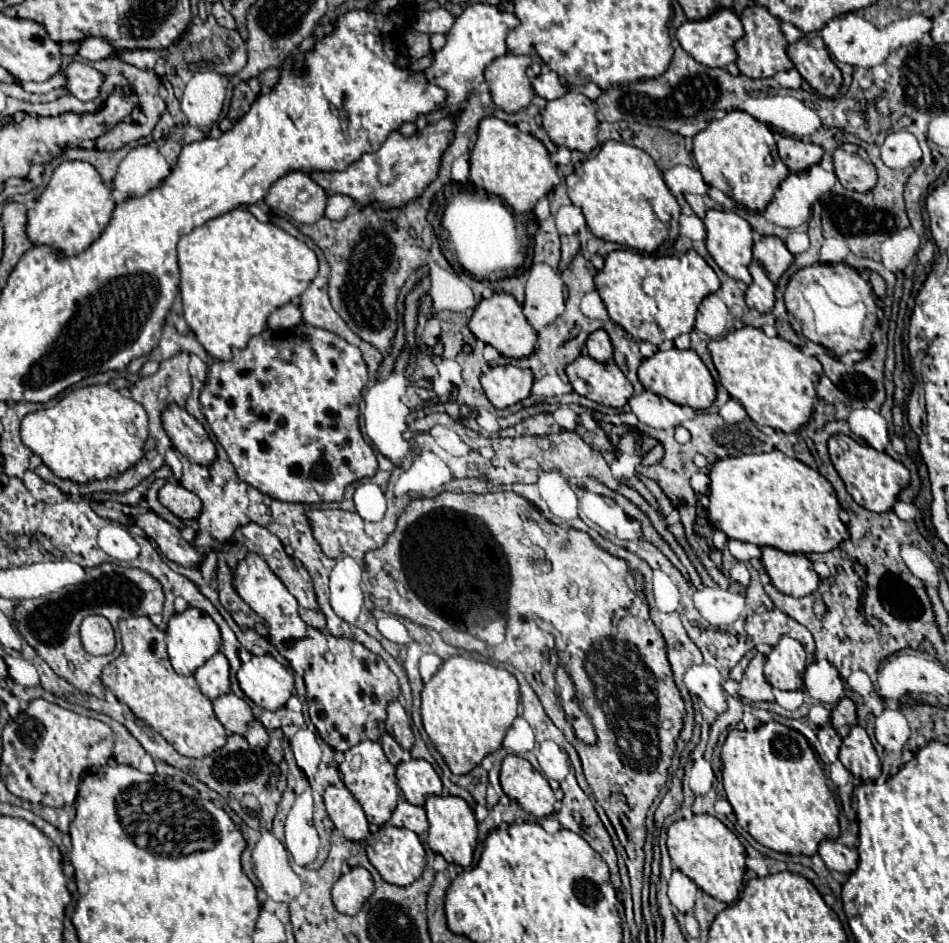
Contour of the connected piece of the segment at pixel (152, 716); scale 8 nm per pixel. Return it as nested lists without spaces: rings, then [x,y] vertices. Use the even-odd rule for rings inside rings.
[[[132,616],[120,622],[122,654],[102,672],[102,682],[140,720],[162,734],[182,756],[204,758],[226,744],[226,730],[218,722],[212,702],[200,692],[194,676],[178,676],[166,654],[166,634],[150,618]]]

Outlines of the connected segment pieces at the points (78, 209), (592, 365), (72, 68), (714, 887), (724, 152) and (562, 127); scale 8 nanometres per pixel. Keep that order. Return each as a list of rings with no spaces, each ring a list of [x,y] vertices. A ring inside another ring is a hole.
[[[68,160],[54,170],[36,208],[28,210],[28,236],[36,244],[52,244],[70,256],[80,254],[104,232],[112,210],[112,188],[102,180],[100,172],[88,162]]]
[[[582,354],[580,360],[568,364],[566,374],[574,392],[602,406],[620,408],[632,396],[632,384],[626,380],[620,368],[616,368],[614,360],[600,364],[592,356]]]
[[[72,62],[66,68],[66,76],[68,76],[66,88],[78,100],[94,100],[96,96],[100,96],[100,86],[104,82],[104,74],[98,72],[96,68],[92,68],[90,64]]]
[[[700,814],[692,820],[678,820],[668,828],[668,852],[672,862],[682,870],[688,878],[696,882],[696,886],[718,900],[732,904],[738,900],[742,878],[746,872],[746,850],[742,842],[736,838],[732,830],[728,830],[716,816]]]
[[[740,110],[726,112],[722,120],[714,120],[698,132],[694,136],[692,154],[708,186],[722,190],[732,200],[756,212],[762,212],[770,204],[776,188],[790,174],[778,156],[772,130],[764,122]]]
[[[574,90],[566,92],[562,98],[556,98],[546,104],[546,108],[542,112],[542,126],[556,146],[566,146],[566,148],[578,150],[578,152],[592,152],[598,144],[598,140],[596,140],[596,132],[598,132],[596,104],[590,98],[586,98],[584,94],[574,92]]]

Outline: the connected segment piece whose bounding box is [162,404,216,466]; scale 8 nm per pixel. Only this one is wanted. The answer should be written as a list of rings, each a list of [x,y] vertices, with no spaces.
[[[172,404],[162,416],[164,430],[168,432],[174,448],[194,464],[210,466],[216,460],[216,446],[206,434],[204,426],[190,416],[184,408]]]

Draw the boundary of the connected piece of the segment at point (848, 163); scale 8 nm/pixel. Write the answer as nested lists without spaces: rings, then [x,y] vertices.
[[[840,144],[834,152],[834,172],[848,190],[868,192],[876,186],[876,168],[858,144]]]

